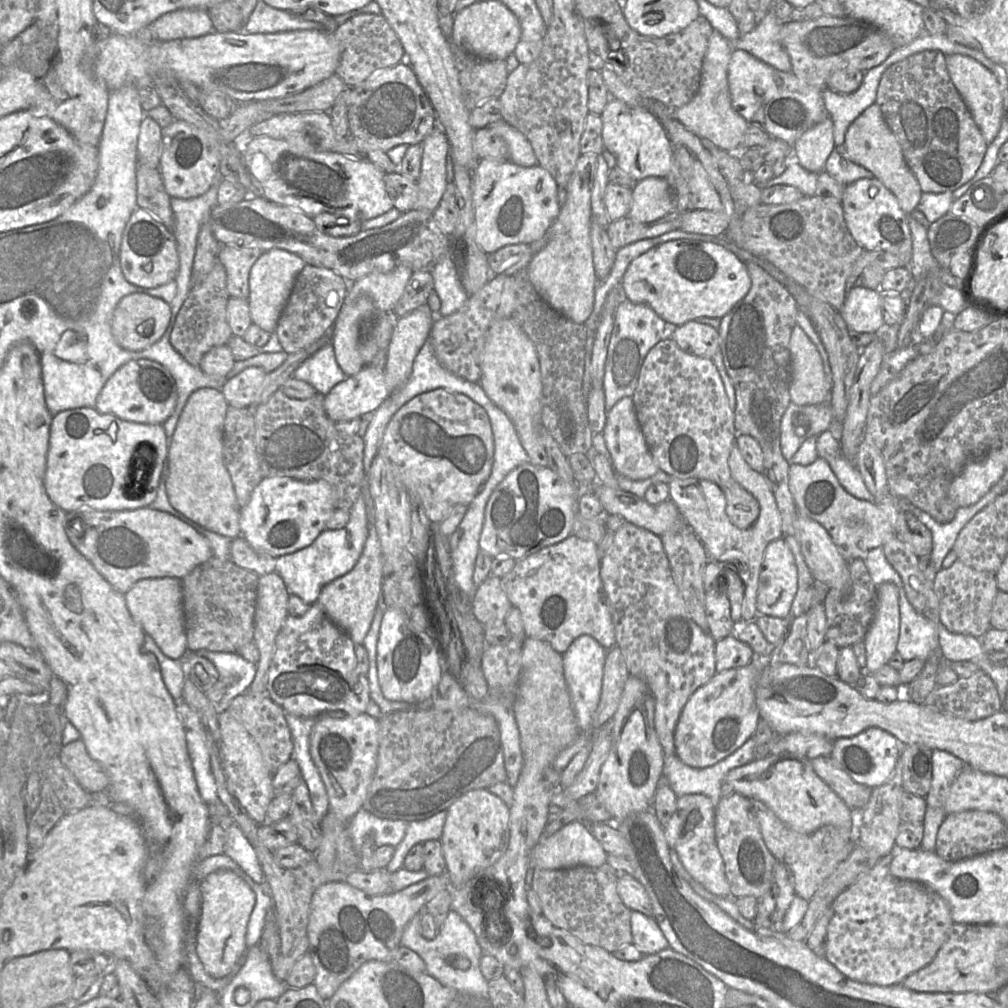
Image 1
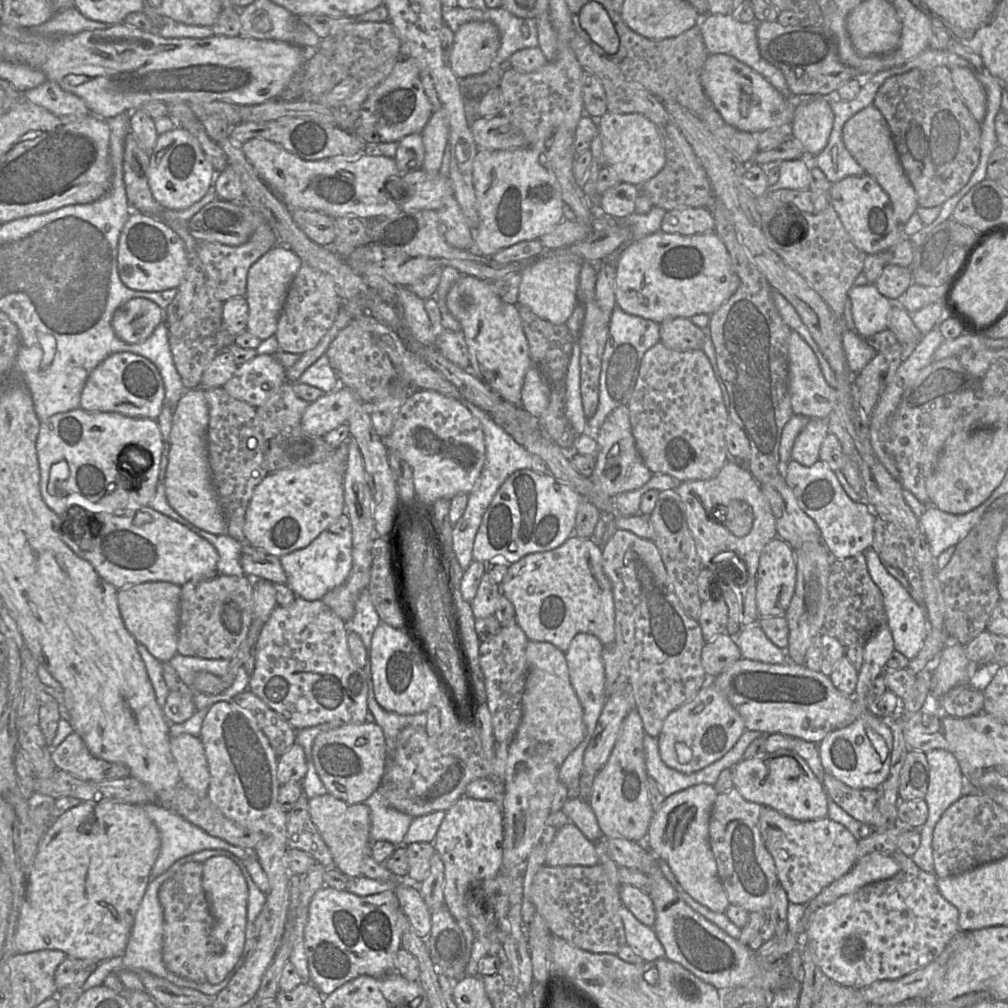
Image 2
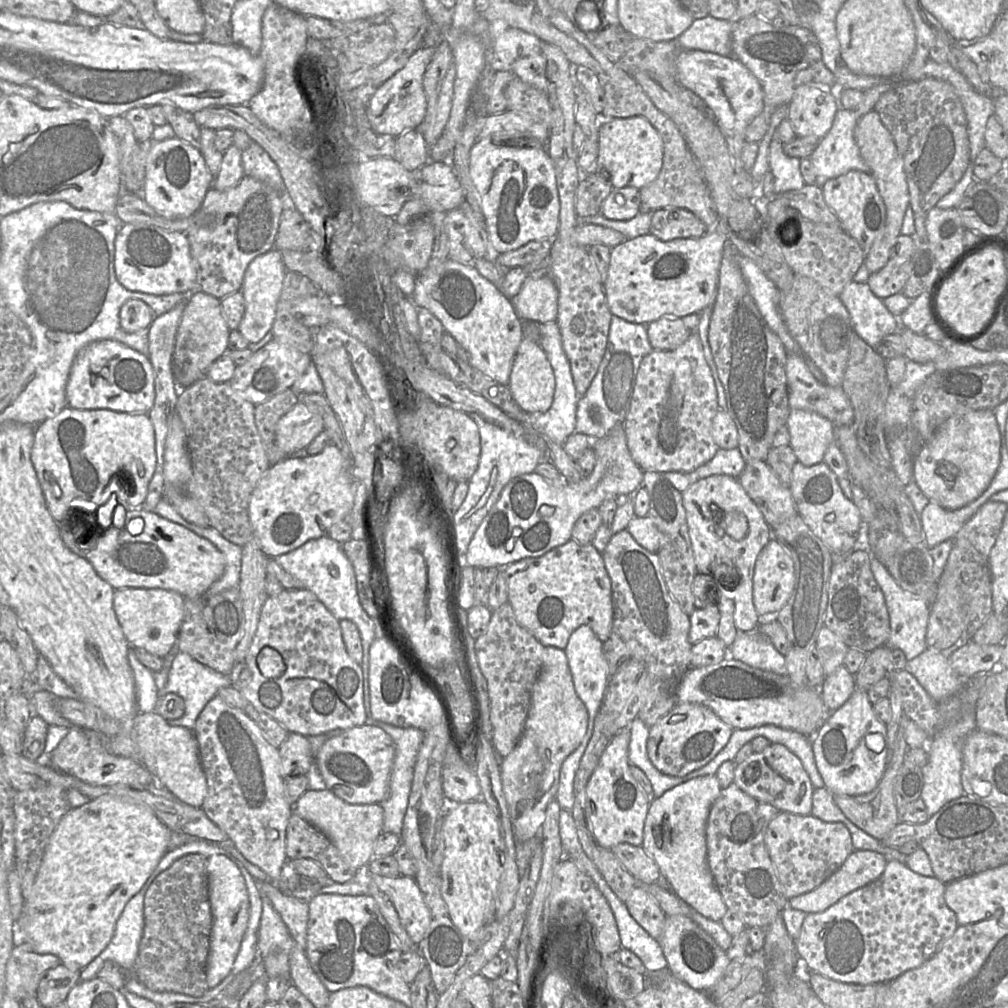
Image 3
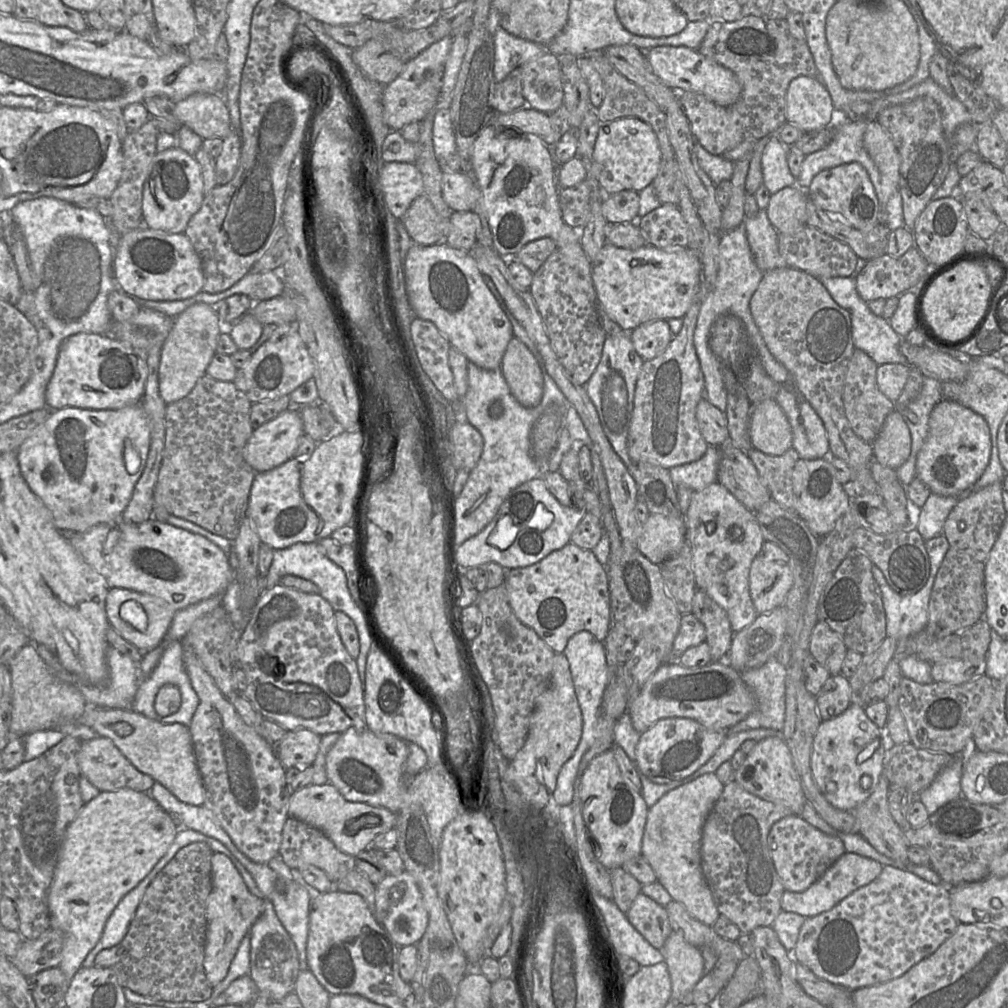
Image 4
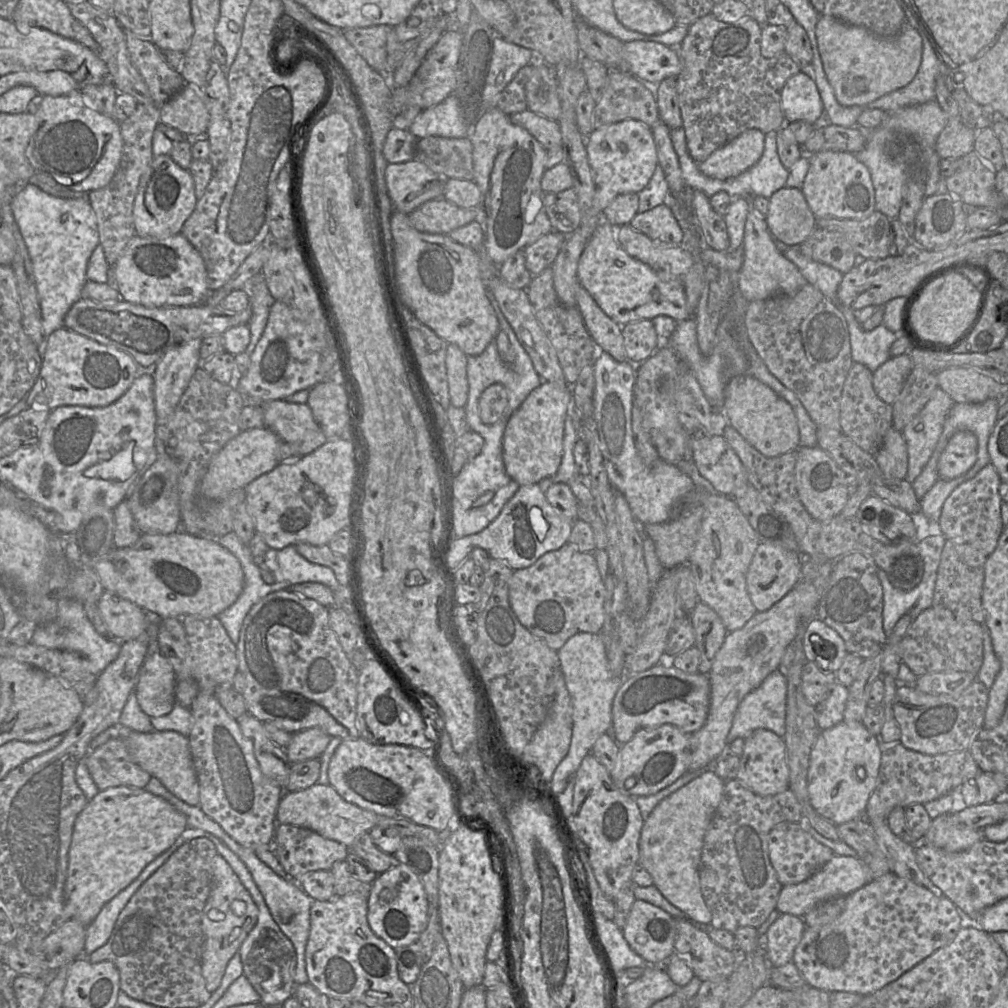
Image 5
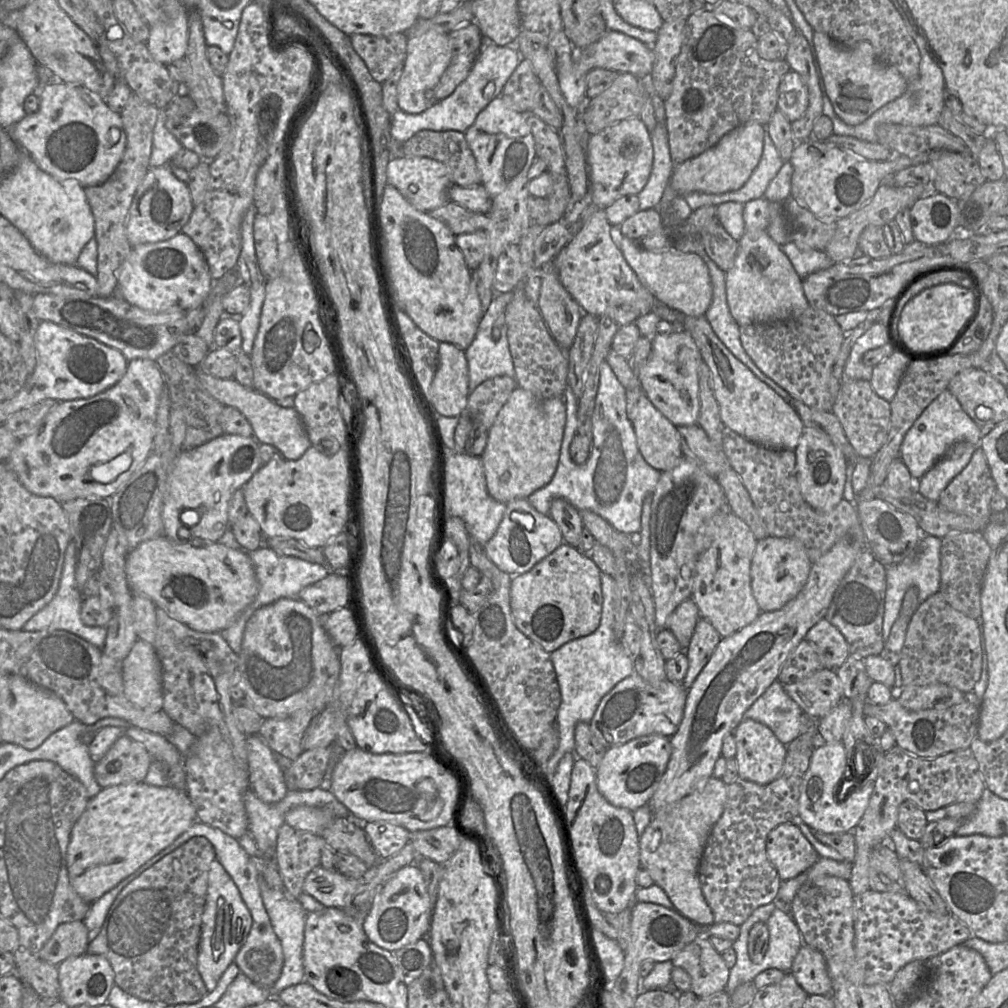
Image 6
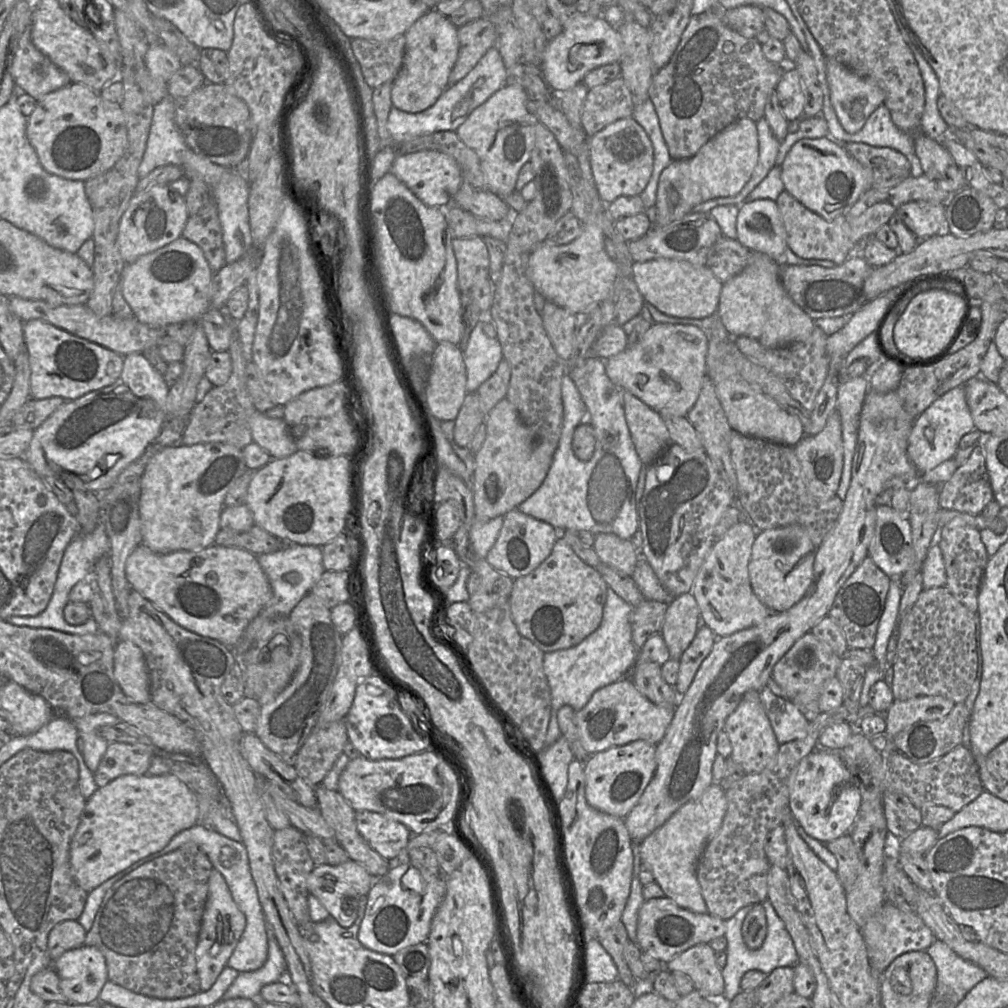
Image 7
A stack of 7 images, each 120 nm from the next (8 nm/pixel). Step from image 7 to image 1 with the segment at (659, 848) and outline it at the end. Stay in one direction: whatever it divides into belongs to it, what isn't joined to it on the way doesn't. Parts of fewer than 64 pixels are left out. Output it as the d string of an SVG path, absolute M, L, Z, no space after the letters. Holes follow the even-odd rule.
M687 794L678 797L676 811L664 827L664 833L670 848L677 852L681 863L695 881L714 895L730 896L724 862L716 843L715 807L707 796Z

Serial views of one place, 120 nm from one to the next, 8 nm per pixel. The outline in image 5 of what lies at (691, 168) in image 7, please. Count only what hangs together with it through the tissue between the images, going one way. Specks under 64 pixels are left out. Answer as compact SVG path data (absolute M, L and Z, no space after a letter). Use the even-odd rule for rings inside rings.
M748 129L698 163L706 176L725 180L736 177L753 166L762 156L765 133Z

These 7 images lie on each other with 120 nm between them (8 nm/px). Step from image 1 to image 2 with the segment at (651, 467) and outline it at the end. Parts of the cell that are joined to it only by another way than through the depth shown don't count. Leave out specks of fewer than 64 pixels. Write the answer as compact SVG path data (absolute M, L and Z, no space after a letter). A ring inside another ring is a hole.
M628 405L615 408L605 419L598 431L594 433L597 442L595 468L590 478L594 484L610 497L641 488L652 476L644 464L632 434Z

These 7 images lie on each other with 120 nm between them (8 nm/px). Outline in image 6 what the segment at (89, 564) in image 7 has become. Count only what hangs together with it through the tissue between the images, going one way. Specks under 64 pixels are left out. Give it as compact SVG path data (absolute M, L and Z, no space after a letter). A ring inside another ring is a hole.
M70 541L66 548L62 575L56 594L42 610L37 612L27 621L23 630L31 632L44 629L64 630L83 638L100 649L103 649L106 640L106 628L101 626L87 626L80 618L83 598L76 583L75 569L76 547L74 542Z

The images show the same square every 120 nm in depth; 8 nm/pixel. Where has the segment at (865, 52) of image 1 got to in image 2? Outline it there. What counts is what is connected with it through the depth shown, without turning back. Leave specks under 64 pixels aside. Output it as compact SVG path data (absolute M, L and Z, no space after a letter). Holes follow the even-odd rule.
M777 20L758 22L757 43L760 55L783 73L796 97L831 95L838 98L837 89L842 84L860 77L855 68L840 61L836 38L823 26L783 26Z

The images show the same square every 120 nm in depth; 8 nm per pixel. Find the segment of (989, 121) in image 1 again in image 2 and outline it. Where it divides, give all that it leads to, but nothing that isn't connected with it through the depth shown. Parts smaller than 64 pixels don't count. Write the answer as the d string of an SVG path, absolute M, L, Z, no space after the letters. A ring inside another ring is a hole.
M963 67L950 68L955 89L972 117L980 124L986 114L987 96L973 72Z

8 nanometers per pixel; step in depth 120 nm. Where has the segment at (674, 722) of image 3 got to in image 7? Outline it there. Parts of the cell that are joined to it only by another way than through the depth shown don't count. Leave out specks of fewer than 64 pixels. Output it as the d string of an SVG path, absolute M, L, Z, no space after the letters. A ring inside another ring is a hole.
M636 740L595 753L584 763L587 803L604 813L624 818L637 804L656 769L656 745Z

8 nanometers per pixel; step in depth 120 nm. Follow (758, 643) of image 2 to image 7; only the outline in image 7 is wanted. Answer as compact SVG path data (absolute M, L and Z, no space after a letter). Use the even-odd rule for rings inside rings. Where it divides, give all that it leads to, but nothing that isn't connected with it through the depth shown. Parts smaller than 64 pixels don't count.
M766 687L759 691L759 697L765 714L780 745L806 737L808 732L808 724L810 722L790 700L775 695Z

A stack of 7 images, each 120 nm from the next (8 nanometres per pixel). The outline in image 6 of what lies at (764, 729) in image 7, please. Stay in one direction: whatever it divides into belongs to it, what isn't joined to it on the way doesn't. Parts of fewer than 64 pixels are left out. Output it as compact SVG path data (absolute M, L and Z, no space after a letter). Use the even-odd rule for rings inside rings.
M743 719L733 731L738 775L757 784L768 784L782 771L786 745L766 725Z

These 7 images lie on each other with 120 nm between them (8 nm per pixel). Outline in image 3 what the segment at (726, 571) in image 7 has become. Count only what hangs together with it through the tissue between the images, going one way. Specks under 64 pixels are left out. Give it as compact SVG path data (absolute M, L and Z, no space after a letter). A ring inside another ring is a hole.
M712 475L700 479L682 492L682 502L686 512L689 537L695 559L698 574L716 575L710 588L715 595L716 584L721 580L729 579L733 584L734 594L734 623L739 632L754 631L760 624L760 616L757 614L753 603L753 575L758 555L772 537L772 529L767 524L763 514L756 504L748 496L737 478L728 475ZM729 512L740 512L748 521L748 531L744 538L737 540L726 534L721 526L724 516ZM719 564L733 567L739 579L725 577L720 573Z

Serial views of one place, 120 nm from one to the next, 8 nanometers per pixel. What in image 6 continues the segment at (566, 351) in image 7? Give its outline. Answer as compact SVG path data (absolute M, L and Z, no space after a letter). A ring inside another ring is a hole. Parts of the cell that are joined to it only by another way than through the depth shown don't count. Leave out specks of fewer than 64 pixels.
M552 263L541 269L537 307L554 341L562 349L570 349L584 312L561 284Z

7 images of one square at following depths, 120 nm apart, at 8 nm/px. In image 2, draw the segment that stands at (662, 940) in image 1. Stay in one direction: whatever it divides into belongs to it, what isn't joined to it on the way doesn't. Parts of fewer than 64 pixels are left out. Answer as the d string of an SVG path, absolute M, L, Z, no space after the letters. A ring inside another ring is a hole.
M623 904L619 914L624 926L626 944L645 962L665 957L665 950L652 927L642 924Z

